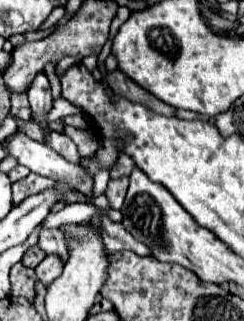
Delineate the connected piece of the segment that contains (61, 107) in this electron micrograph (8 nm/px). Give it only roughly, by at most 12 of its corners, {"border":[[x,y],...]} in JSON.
{"border":[[61,97],[53,101],[47,115],[50,123],[83,110]]}

